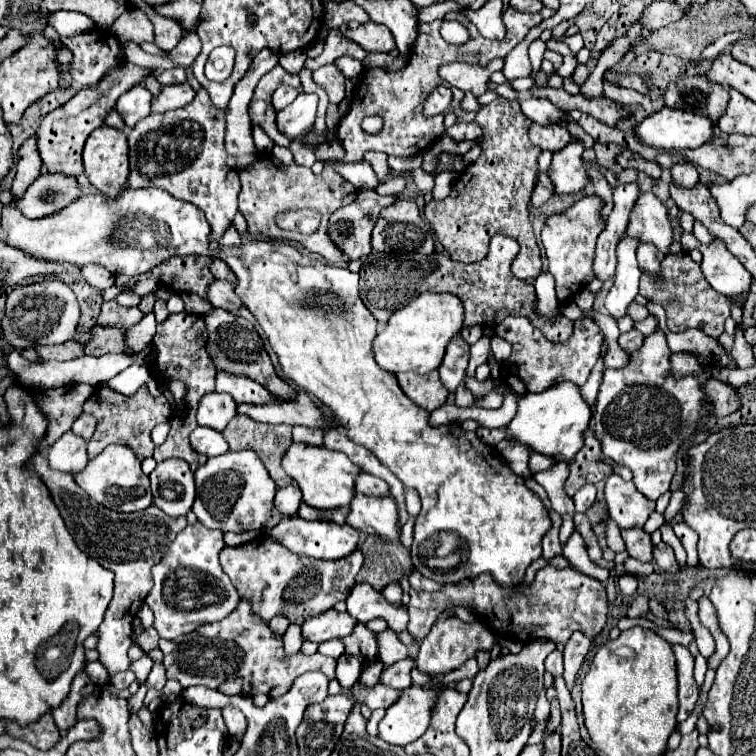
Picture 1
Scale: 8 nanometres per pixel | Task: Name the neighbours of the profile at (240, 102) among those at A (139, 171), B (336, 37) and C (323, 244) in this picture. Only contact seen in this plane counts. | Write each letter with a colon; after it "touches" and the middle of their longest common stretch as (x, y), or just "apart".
A: touches (224, 134)
B: apart
C: touches (251, 165)

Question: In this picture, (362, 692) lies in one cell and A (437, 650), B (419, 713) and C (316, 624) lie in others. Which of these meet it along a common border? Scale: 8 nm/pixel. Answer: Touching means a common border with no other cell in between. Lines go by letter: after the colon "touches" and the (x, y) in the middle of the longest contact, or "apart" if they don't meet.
A: apart
B: touches (395, 701)
C: apart

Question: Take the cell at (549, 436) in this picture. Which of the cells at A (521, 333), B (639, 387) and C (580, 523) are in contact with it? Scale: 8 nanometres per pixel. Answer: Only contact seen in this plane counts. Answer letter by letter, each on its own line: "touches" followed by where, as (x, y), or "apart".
A: touches (550, 386)
B: touches (592, 416)
C: apart

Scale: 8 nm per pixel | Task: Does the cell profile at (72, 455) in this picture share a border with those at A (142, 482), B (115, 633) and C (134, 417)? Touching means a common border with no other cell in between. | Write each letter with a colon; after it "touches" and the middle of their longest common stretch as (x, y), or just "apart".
A: touches (82, 468)
B: touches (53, 467)
C: touches (87, 449)

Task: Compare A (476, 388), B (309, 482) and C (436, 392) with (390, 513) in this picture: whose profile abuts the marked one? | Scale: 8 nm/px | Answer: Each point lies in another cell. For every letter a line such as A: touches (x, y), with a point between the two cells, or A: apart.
A: apart
B: touches (351, 498)
C: apart

